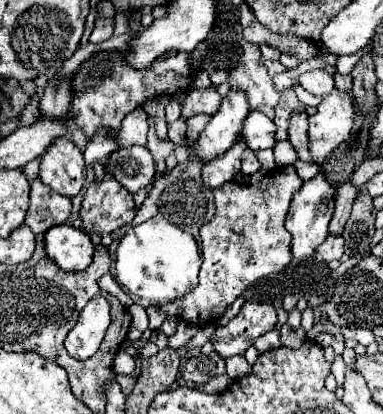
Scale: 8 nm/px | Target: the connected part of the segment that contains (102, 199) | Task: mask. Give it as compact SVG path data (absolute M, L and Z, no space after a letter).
M105 175L101 183L89 185L79 217L83 219L83 229L87 233L99 231L103 235L129 225L135 211L133 195L111 175Z

